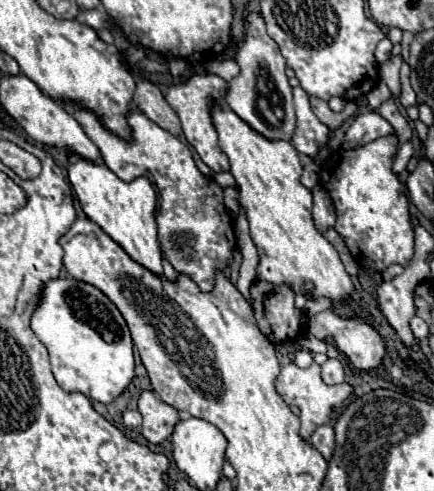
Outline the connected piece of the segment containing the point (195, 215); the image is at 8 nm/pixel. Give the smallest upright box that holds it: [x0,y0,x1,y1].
[63,104,237,292]

